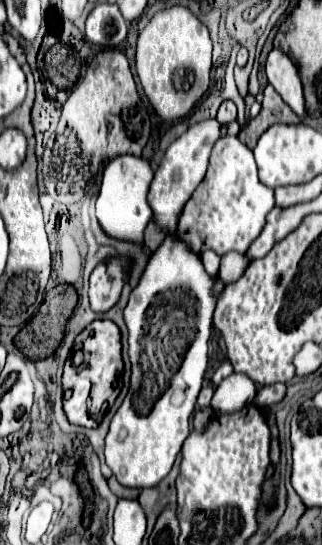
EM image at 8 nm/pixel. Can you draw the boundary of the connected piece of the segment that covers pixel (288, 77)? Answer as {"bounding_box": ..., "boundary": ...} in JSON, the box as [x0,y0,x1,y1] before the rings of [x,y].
{"bounding_box":[267,50,305,118],"boundary":[[[271,50],[267,56],[267,80],[285,100],[285,104],[291,106],[291,110],[299,118],[303,118],[305,116],[303,86],[301,86],[295,64],[281,50]]]}

